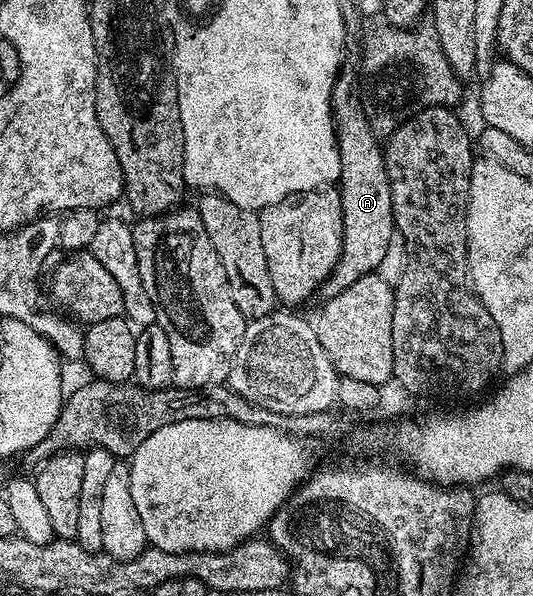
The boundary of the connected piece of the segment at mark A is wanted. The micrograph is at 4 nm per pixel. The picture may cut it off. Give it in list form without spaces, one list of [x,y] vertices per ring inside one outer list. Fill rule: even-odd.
[[[341,73],[336,76],[336,89],[332,100],[332,119],[336,124],[336,148],[340,151],[340,177],[338,190],[342,201],[342,253],[330,273],[330,277],[321,285],[318,295],[321,300],[334,298],[342,289],[350,289],[358,277],[373,274],[379,268],[382,256],[388,248],[390,237],[394,233],[392,222],[392,202],[390,201],[390,181],[384,164],[384,149],[381,140],[372,132],[370,121],[364,112],[364,106],[354,94],[354,79]]]

